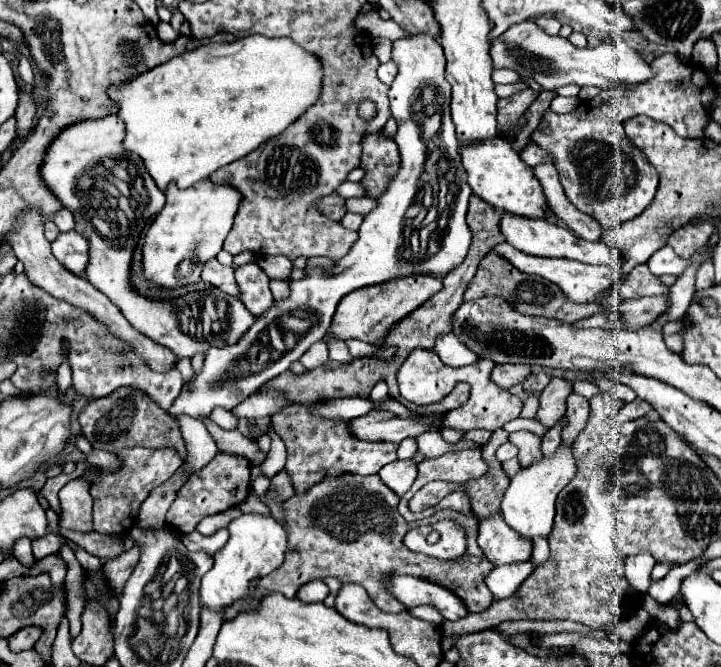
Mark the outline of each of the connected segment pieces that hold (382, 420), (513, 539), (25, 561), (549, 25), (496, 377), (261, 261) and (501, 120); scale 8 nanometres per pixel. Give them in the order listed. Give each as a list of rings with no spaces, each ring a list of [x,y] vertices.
[[[369,411],[359,419],[351,419],[349,423],[351,435],[367,441],[389,441],[401,443],[405,437],[415,437],[429,429],[427,423],[415,419],[401,419],[391,415],[389,411]]]
[[[503,515],[481,521],[477,543],[493,567],[523,563],[531,555],[531,541],[519,539],[519,535],[503,521]]]
[[[19,539],[13,547],[13,553],[17,555],[19,563],[25,565],[25,567],[31,567],[37,563],[37,559],[31,555],[31,541],[29,539]]]
[[[537,17],[535,23],[549,35],[559,35],[559,29],[561,29],[561,23],[555,19],[555,17]]]
[[[495,365],[491,371],[491,379],[503,389],[523,383],[523,379],[527,379],[529,375],[531,375],[531,367],[523,367],[523,365],[507,365],[507,367]]]
[[[283,255],[281,257],[259,257],[257,265],[265,271],[269,279],[283,279],[283,281],[289,279],[291,269],[293,269],[293,263],[285,259]]]
[[[525,89],[513,97],[507,99],[499,99],[497,103],[497,123],[499,123],[499,131],[501,135],[507,133],[513,125],[517,125],[517,121],[521,119],[521,115],[531,107],[531,103],[537,99],[537,93],[533,89]]]

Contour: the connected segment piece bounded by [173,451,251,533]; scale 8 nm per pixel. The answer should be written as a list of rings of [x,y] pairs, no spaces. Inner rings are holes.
[[[217,451],[213,461],[203,471],[192,475],[177,491],[173,501],[173,529],[179,533],[191,533],[203,517],[221,513],[229,507],[243,503],[249,495],[249,467],[251,463],[247,457]]]

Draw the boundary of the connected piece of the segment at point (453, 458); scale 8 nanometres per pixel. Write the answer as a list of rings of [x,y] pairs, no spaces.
[[[463,449],[463,451],[451,451],[441,457],[433,459],[423,459],[419,463],[419,477],[415,479],[413,487],[401,497],[399,503],[399,513],[407,521],[417,521],[421,519],[421,513],[413,513],[409,509],[409,499],[425,487],[433,479],[443,479],[443,481],[453,481],[453,483],[465,483],[469,479],[479,479],[487,473],[487,463],[483,463],[481,449]]]

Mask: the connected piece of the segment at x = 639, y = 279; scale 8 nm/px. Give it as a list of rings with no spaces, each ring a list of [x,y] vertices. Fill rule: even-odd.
[[[647,263],[637,265],[629,275],[627,283],[621,283],[617,287],[617,295],[625,299],[635,299],[635,297],[655,297],[655,295],[667,295],[669,287],[661,283],[659,277],[651,275]]]

